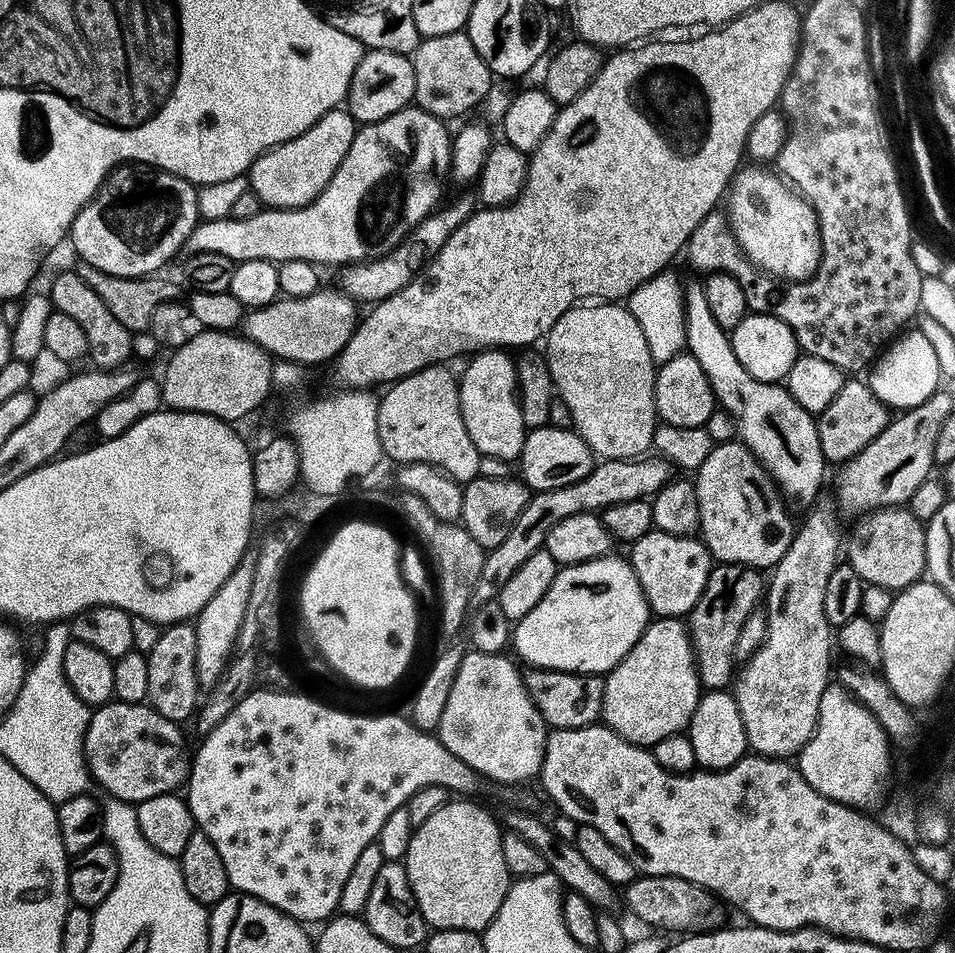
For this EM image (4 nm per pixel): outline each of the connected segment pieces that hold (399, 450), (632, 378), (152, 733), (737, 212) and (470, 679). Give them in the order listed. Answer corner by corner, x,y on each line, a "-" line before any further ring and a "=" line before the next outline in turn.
433,366
415,372
413,376
403,376
383,389
384,397
379,397
376,405
378,414
378,438
380,451
385,457
402,464
429,464
445,472
461,486
480,475
480,451
470,442
470,434
466,434
466,422
462,422
460,413
460,394
458,380
448,366
=
584,302
573,306
554,322
546,337
548,372
552,376
555,395
572,415
571,427
580,433
597,457
606,460
640,458
653,447
658,425
655,408
655,378
657,365
646,346
642,326
620,302
=
113,699
95,709
84,735
84,761
88,764
91,779
96,780
114,800
125,800
137,806
155,795
175,793
185,787
190,771
190,752
184,749
184,732
177,721
162,718
152,709
151,704
131,704
=
744,166
737,171
730,185
731,190
726,196
726,200
736,204
736,208
731,212
729,210
726,216
732,237
740,244
741,252
761,273
772,278
779,278
784,282
806,280
816,273
816,267
820,265
820,223
816,221
816,212
799,191
789,187
779,175
767,176
760,169
763,167
752,167
756,168
=
465,651
454,686
450,686
450,698
446,698
446,710
442,710
438,735
450,754
462,758
462,762
489,781
520,784
523,780
535,781
539,777
550,729
530,698
522,672
506,657
498,652

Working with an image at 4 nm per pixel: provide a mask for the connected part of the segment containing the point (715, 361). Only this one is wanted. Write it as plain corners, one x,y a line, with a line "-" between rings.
699,279
685,283
683,289
686,326
684,343
687,351
698,360
705,371
715,396
715,403
732,415
739,443
756,455
757,462
768,471
779,488
787,507
793,513
808,512
821,495
819,492
824,484
826,467
822,442
818,442
817,417
807,412
789,394
787,387
779,383
767,384
755,380
740,365
732,349
731,339
726,335
725,329
720,328
718,322
714,322
714,314
710,314
704,286

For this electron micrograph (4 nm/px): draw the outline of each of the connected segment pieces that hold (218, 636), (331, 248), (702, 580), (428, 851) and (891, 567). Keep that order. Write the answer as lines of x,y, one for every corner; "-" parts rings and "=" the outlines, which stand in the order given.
241,562
230,574
230,578
226,578
226,582
218,586
214,598
210,598
206,606
202,606
199,616
195,617
196,673
201,685
215,685
228,664
250,602
252,567
251,563
=
415,106
398,110
390,114
390,118
357,127
354,142
350,142
350,150
346,150
346,158
342,158
342,166
338,166
334,178
330,178
314,202
301,208
264,208
254,214
254,218
229,215
225,220
201,219
190,238
186,238
183,251
188,256
220,254
233,262
262,258
275,265
287,260
305,260
317,266
343,266
385,256
441,207
444,183
449,183
452,170
452,136
448,128
449,125
440,117
=
653,530
631,545
630,563
644,591
649,609
657,617
684,618
692,611
708,581
704,573
704,556
708,547
695,535
675,536
669,532
=
468,798
450,800
433,808
415,825
402,863
410,878
414,898
418,898
418,910
422,910
422,918
428,925
436,930
453,928
480,934
498,914
510,887
506,858
502,858
502,825
493,813
491,816
482,805
476,804
480,802
=
885,506
861,515
860,520
852,528
852,533
846,536
846,563
860,575
865,584
877,584
893,590
908,588
925,575
928,563
926,562
926,538
924,524
912,513
907,506

